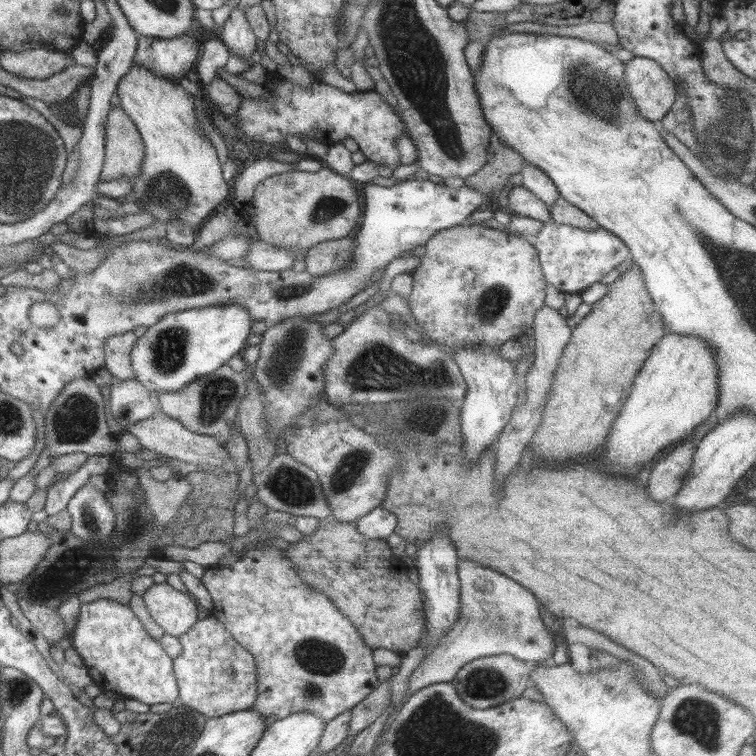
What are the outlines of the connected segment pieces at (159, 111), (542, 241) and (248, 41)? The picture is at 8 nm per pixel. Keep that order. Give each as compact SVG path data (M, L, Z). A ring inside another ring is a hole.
M134 65L130 68L130 72L120 79L115 94L117 94L120 99L119 107L122 108L122 110L133 120L133 123L140 131L145 144L145 161L143 162L141 173L134 178L132 192L125 197L124 202L126 202L126 200L132 200L132 202L136 202L136 204L140 202L140 204L142 204L143 211L141 220L146 224L151 224L153 221L162 221L166 225L169 220L180 219L194 232L198 232L204 225L204 222L206 222L214 214L214 212L220 208L224 208L228 204L232 188L228 185L228 181L222 177L222 162L219 161L217 150L214 145L212 145L212 141L204 135L204 132L201 132L201 129L197 124L197 117L194 109L195 96L188 92L188 90L185 90L179 82L156 76L154 72L150 72L150 70L142 68L142 66Z
M544 223L534 244L539 252L541 269L548 286L565 293L579 293L583 288L598 282L621 262L632 259L628 245L608 229L574 228L569 224Z
M236 6L225 21L220 40L230 49L231 56L251 62L252 52L257 49L256 39L247 14Z

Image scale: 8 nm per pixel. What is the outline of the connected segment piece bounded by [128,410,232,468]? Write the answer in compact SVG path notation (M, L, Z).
M158 410L157 415L153 415L151 418L132 424L128 431L138 439L142 448L155 452L158 456L164 458L177 458L185 463L198 466L208 464L219 468L225 463L232 464L228 451L214 439L214 436L188 431L178 420L170 418L160 410Z

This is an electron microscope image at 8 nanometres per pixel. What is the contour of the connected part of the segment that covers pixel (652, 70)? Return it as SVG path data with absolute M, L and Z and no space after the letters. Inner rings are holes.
M634 57L625 64L624 69L628 95L634 98L638 110L642 116L648 117L648 120L656 122L662 120L675 103L677 95L677 86L670 78L670 75L660 67L654 60L648 58Z

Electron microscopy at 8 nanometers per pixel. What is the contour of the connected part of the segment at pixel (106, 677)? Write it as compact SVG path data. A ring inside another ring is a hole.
M112 599L82 604L71 644L82 658L92 681L103 692L123 694L149 705L179 703L173 658L159 641L150 637L128 605Z

